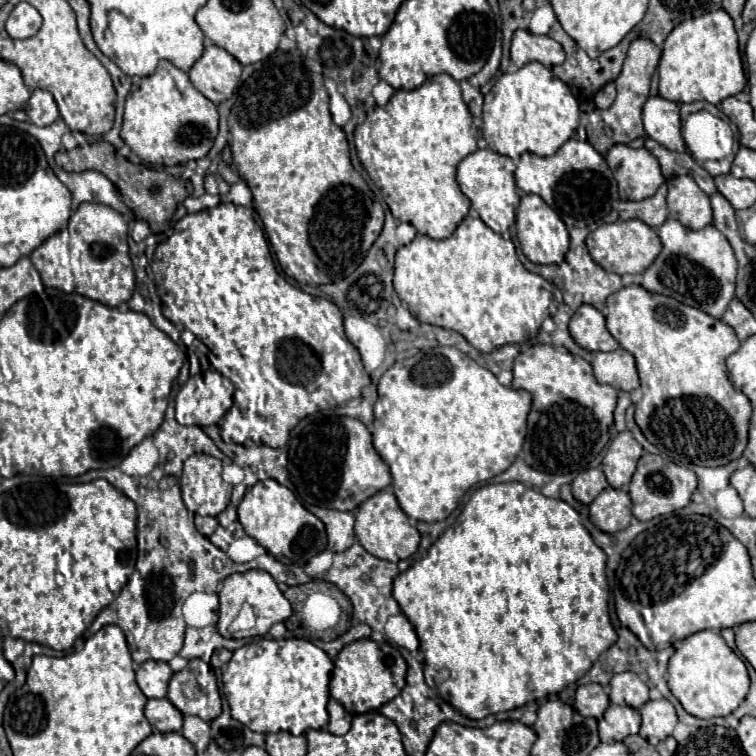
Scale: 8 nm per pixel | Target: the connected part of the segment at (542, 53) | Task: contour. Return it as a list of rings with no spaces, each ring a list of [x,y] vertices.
[[[518,29],[512,37],[510,59],[516,67],[522,67],[530,61],[538,61],[544,67],[552,69],[564,63],[564,49],[548,35],[534,35],[530,31]]]

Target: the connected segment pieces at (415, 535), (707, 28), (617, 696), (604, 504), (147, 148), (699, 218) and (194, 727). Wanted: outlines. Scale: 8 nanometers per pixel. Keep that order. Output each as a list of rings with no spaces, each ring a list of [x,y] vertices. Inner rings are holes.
[[[382,489],[370,499],[366,499],[356,513],[356,537],[360,545],[370,553],[376,555],[378,559],[386,559],[392,563],[398,563],[400,559],[408,559],[410,555],[416,553],[418,543],[420,543],[420,533],[408,519],[408,515],[400,509],[392,489]]]
[[[720,9],[676,25],[664,41],[658,73],[660,95],[676,103],[708,101],[718,105],[726,97],[740,93],[746,87],[746,75],[732,17]]]
[[[618,673],[610,681],[610,701],[640,709],[648,701],[648,685],[636,673]]]
[[[604,489],[590,503],[590,521],[604,533],[616,533],[630,525],[632,501],[626,489]]]
[[[160,61],[154,75],[148,75],[148,77],[140,79],[138,87],[126,99],[124,123],[122,123],[120,137],[146,163],[172,167],[172,165],[184,165],[188,161],[202,159],[202,157],[208,155],[208,151],[210,151],[210,147],[216,139],[216,133],[218,133],[216,105],[212,101],[208,101],[200,91],[194,89],[194,85],[190,83],[190,79],[184,71],[180,71],[178,67],[174,67],[168,61]]]
[[[690,175],[667,180],[667,206],[670,215],[688,229],[702,229],[712,223],[710,197],[696,185]]]
[[[186,715],[182,735],[194,745],[196,753],[204,753],[210,743],[210,725],[206,721],[202,721],[200,717]]]

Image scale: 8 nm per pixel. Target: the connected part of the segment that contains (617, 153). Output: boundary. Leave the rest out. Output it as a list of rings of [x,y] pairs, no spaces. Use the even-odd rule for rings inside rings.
[[[616,145],[606,153],[606,161],[616,175],[622,199],[640,201],[652,197],[656,189],[666,181],[658,159],[646,149]]]

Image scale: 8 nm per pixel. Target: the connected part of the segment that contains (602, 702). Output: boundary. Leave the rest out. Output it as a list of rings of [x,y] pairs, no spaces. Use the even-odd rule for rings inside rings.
[[[588,683],[588,685],[580,685],[576,689],[576,701],[574,701],[574,709],[584,715],[584,717],[596,717],[602,719],[606,707],[608,707],[608,695],[604,691],[602,685],[598,683]]]

